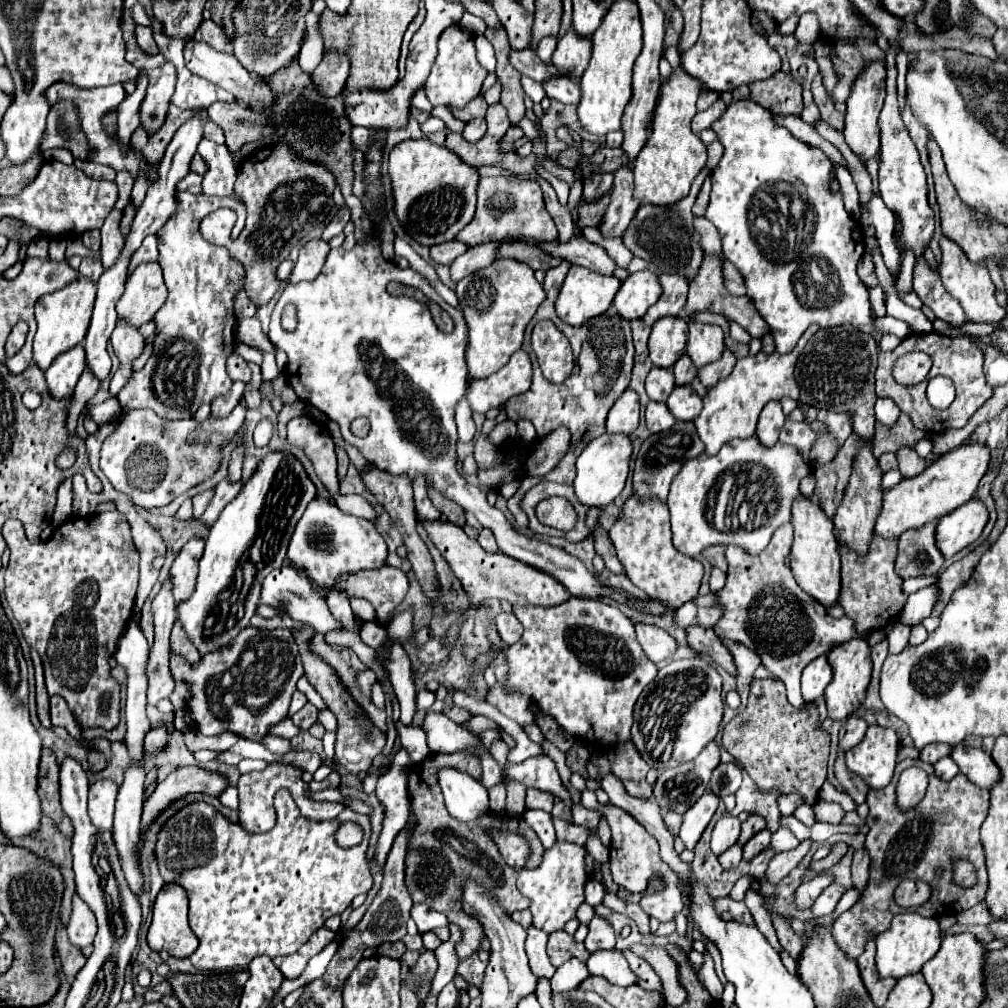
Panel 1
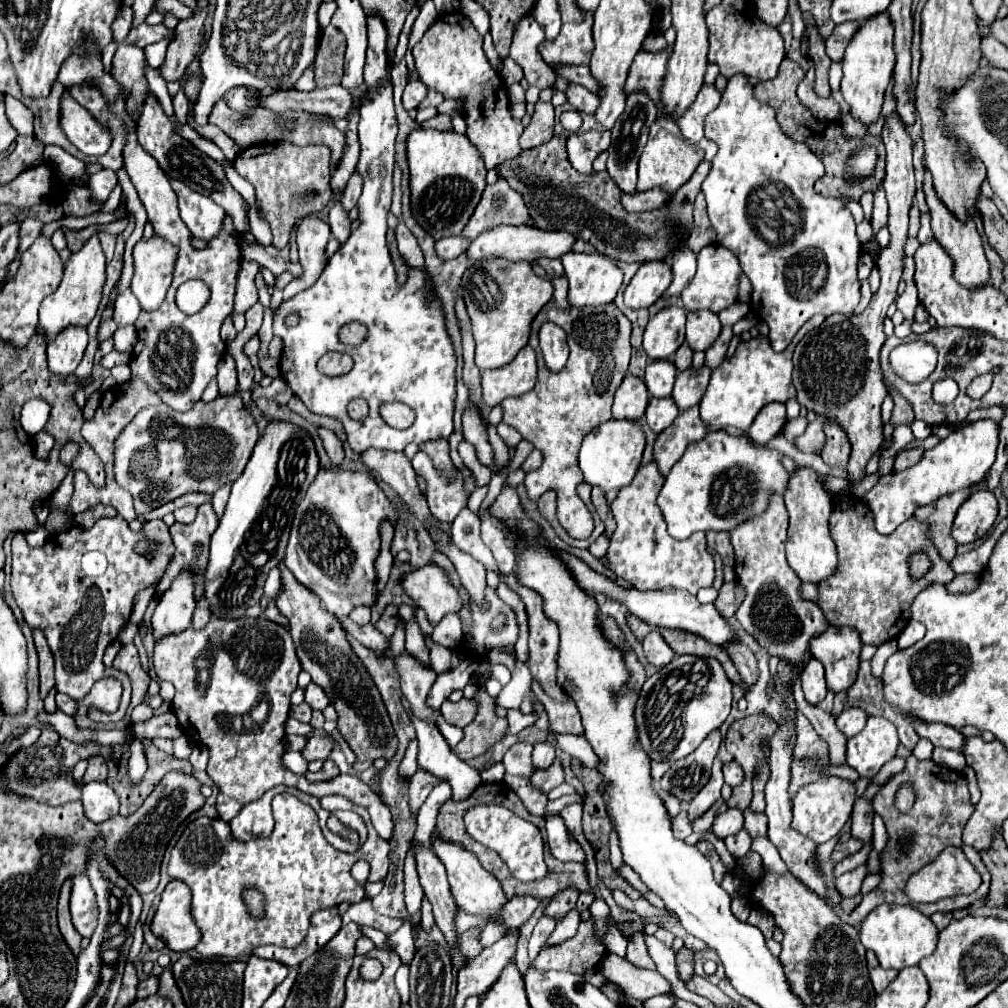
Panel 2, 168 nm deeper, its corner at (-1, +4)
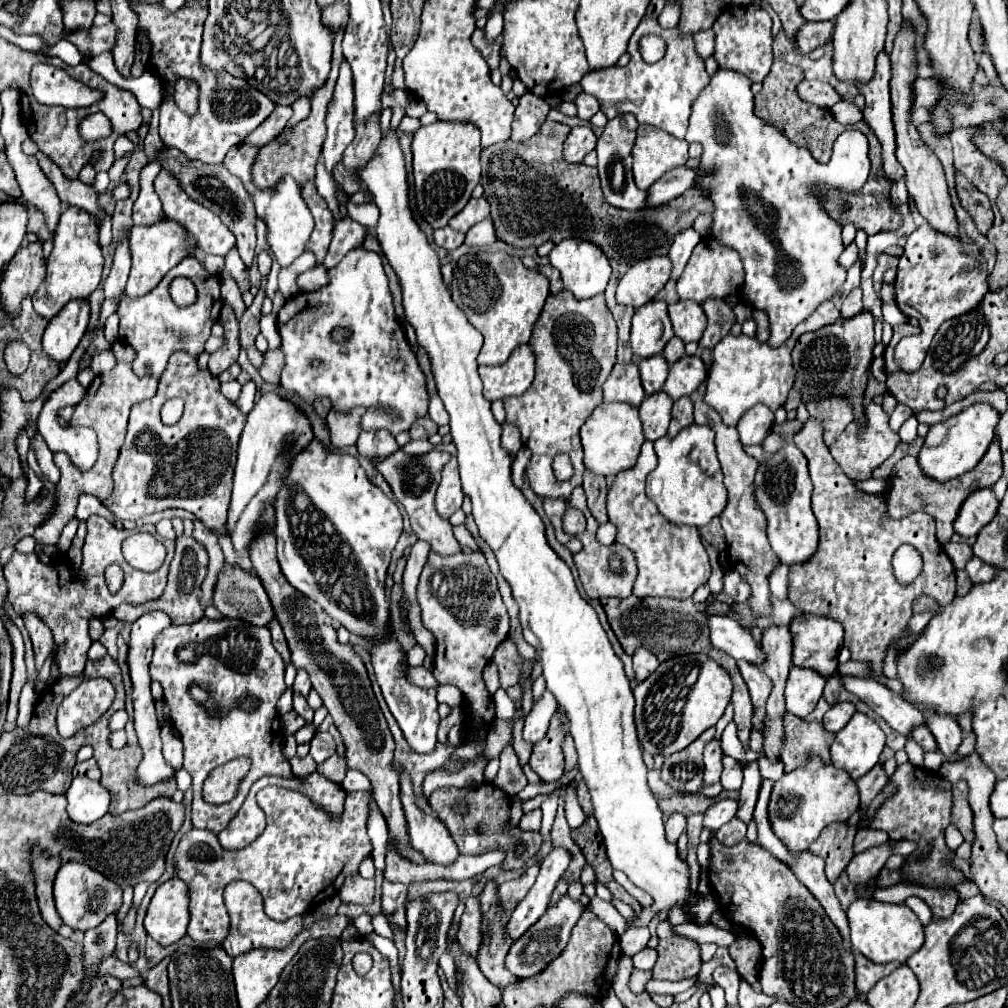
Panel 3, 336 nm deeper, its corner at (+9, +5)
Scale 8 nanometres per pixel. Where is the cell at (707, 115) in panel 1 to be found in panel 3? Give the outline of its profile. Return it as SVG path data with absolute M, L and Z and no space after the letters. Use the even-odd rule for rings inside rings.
M645 16L629 40L627 52L631 60L625 68L605 68L585 74L581 80L583 90L597 96L601 102L601 112L607 114L609 120L623 114L633 114L639 124L649 124L673 134L675 138L683 138L687 132L691 104L697 94L709 84L709 74L703 60L695 52L693 36L681 34L679 28L661 28L655 16ZM651 32L659 34L667 42L665 56L655 64L643 62L639 54L639 38Z

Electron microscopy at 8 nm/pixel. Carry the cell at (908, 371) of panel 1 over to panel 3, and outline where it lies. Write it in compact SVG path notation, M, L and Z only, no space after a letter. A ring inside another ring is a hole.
M929 224L919 226L907 240L907 246L899 258L897 280L895 280L895 302L905 316L919 320L921 334L904 337L895 348L897 364L907 370L917 370L929 351L931 340L939 326L955 316L973 310L983 296L989 292L987 286L987 264L975 242L967 236L947 236L933 230Z

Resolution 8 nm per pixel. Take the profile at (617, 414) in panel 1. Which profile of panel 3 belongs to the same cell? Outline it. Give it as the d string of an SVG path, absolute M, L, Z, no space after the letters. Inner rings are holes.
M615 364L611 376L603 384L603 400L605 402L627 402L633 406L639 406L645 398L641 380L639 380L639 368L629 364Z

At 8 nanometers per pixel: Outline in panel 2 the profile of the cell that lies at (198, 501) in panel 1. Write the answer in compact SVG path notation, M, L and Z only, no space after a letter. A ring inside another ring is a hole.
M185 505L185 507L175 511L175 519L179 523L191 523L195 519L195 515L197 515L197 507L195 505Z

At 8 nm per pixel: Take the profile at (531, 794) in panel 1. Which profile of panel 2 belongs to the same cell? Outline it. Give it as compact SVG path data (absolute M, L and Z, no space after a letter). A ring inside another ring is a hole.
M555 761L549 769L545 771L535 771L531 777L531 783L535 789L539 789L541 793L549 795L551 789L555 789L557 785L563 783L563 767L559 765L559 761Z

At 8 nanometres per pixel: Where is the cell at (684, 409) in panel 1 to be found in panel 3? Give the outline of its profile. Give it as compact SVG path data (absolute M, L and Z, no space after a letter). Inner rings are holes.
M683 356L681 360L677 360L671 370L669 370L669 378L663 386L663 390L673 398L681 398L681 396L691 396L695 394L695 390L699 388L699 384L705 380L705 364L703 360L699 360L699 356Z

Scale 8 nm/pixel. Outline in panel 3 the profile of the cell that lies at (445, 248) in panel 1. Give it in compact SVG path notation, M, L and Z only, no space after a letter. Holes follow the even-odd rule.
M445 226L445 228L441 228L441 230L435 230L433 236L435 236L435 244L441 246L441 248L445 248L445 250L455 250L455 248L459 248L459 246L463 244L463 240L465 240L465 234L457 232L457 230L449 228L449 226Z

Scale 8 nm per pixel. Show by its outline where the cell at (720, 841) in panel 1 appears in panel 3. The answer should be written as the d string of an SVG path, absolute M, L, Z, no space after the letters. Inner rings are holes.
M731 798L719 800L707 808L703 826L709 830L719 830L723 824L727 824L735 816L735 812L737 812L737 800L731 800Z

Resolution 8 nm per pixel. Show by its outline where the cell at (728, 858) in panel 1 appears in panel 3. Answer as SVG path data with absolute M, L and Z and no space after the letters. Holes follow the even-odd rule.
M735 816L733 820L729 820L729 824L725 824L725 826L721 826L721 828L717 830L717 840L719 840L721 844L725 844L725 846L735 846L737 842L741 842L741 840L745 838L745 830L747 830L745 822L741 822L741 820Z

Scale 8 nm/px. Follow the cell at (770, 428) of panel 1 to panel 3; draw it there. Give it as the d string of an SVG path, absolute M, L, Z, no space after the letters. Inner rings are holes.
M765 406L749 408L749 412L745 412L735 426L739 432L741 444L761 444L763 438L771 432L773 422L775 422L775 416L769 408Z

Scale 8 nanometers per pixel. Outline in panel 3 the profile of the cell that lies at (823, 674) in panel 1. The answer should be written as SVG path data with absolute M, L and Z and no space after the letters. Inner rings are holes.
M793 666L789 672L787 688L785 688L787 712L797 718L809 716L823 694L823 686L825 686L825 678L821 674L809 668Z

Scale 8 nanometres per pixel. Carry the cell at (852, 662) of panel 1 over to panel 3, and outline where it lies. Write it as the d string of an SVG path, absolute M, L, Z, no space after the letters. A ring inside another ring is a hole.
M799 614L789 624L793 636L793 664L829 678L837 672L837 650L843 646L843 626L825 616Z

